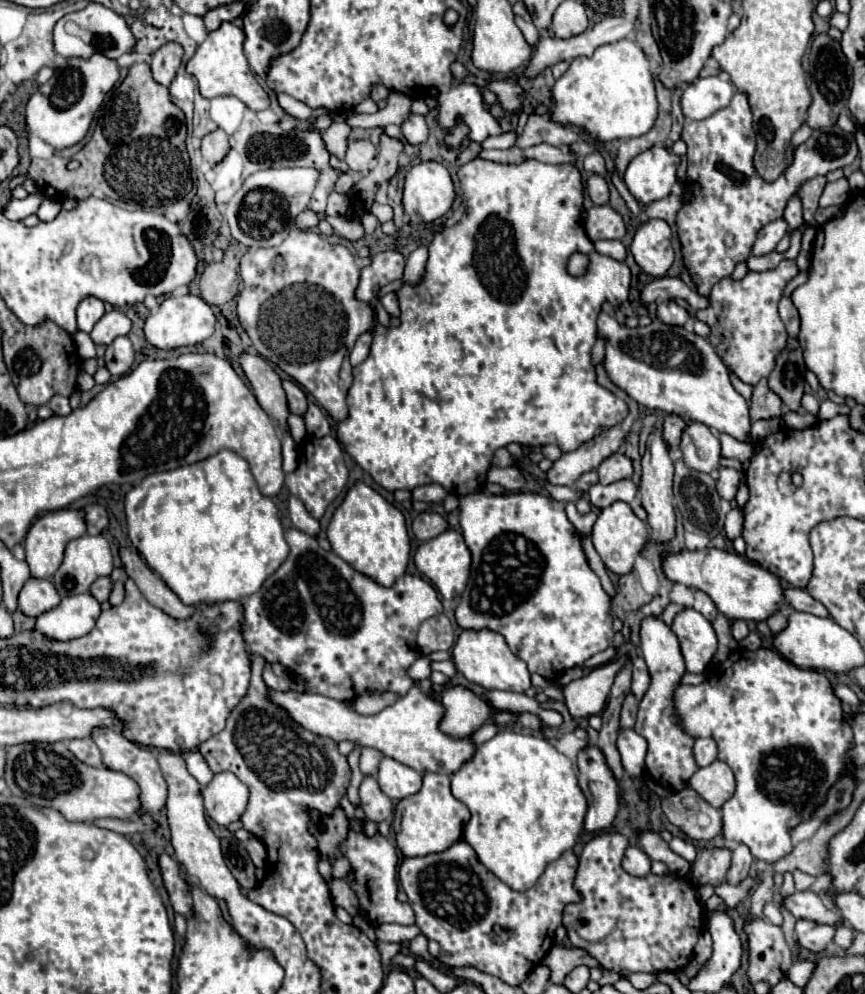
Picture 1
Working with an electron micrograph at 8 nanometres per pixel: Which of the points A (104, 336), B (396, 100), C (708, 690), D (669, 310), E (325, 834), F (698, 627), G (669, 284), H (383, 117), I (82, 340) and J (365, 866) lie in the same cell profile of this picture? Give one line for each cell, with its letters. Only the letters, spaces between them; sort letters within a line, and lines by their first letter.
A
B H
C
D
E
F
G
I
J

